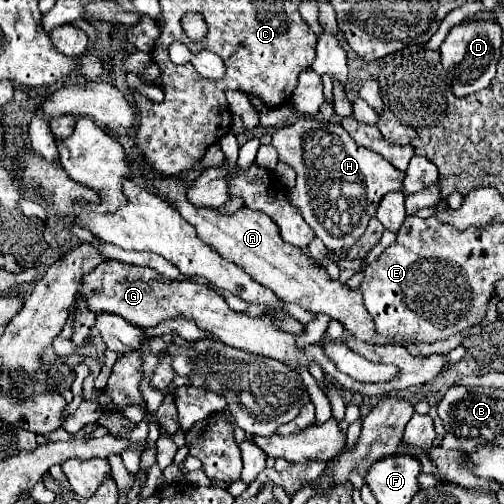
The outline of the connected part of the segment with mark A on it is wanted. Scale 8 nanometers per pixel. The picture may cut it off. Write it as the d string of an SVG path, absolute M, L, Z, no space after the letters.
M150 177L152 185L162 191L172 205L180 211L180 215L192 223L204 243L208 243L212 249L216 249L220 255L226 255L226 259L232 259L244 271L252 275L258 283L272 289L280 299L288 303L298 303L300 307L312 311L312 313L326 313L332 319L338 319L346 331L350 331L356 339L366 343L390 343L390 339L376 339L372 331L372 319L368 319L368 311L364 311L360 291L348 289L340 281L332 281L324 267L316 267L312 263L312 257L308 257L298 247L288 247L280 239L280 233L276 231L276 225L268 219L268 215L260 211L248 211L246 207L238 209L232 215L222 215L216 209L200 209L192 207L188 199L184 199L184 191L188 191L188 185L184 185L180 179L162 179L162 177Z

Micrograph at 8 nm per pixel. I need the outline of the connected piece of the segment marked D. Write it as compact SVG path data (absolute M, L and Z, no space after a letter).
M486 19L466 21L450 29L440 47L440 53L442 53L442 65L452 81L454 95L466 97L476 89L486 89L490 85L492 77L496 75L500 45L502 45L502 27L496 21L486 21Z

